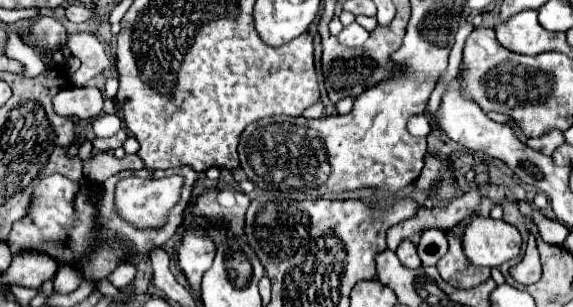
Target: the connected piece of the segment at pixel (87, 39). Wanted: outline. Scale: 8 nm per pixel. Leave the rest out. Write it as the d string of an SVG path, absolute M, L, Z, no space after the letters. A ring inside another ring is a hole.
M89 33L69 35L67 47L71 49L71 55L81 61L79 71L71 77L73 87L83 87L89 79L103 71L115 73L115 61L107 55L105 47L97 41L95 35Z

